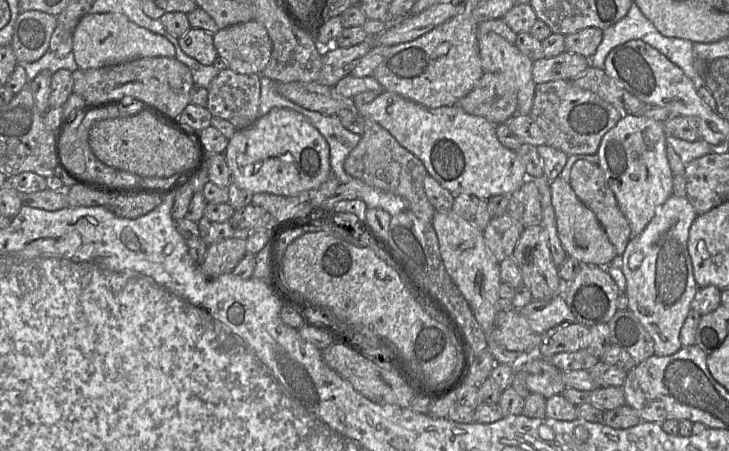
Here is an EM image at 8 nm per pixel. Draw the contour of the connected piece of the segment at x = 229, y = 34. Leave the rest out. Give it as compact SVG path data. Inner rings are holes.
M253 19L219 29L213 34L213 44L227 67L238 74L260 74L272 51L267 29Z

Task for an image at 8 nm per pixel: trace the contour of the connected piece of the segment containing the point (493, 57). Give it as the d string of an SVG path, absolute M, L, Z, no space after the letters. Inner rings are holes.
M493 32L479 35L478 43L484 73L502 73L512 78L517 88L517 114L530 115L537 85L532 77L533 61L524 55L515 44Z

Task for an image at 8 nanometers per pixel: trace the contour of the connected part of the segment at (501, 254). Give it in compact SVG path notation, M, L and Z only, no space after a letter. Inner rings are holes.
M508 213L492 217L485 228L486 246L497 262L511 258L524 226Z

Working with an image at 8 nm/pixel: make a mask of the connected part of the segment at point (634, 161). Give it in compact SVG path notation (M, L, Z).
M627 114L603 136L599 145L599 167L628 220L631 238L645 229L656 209L673 194L674 175L667 159L665 139L662 122L640 114Z

